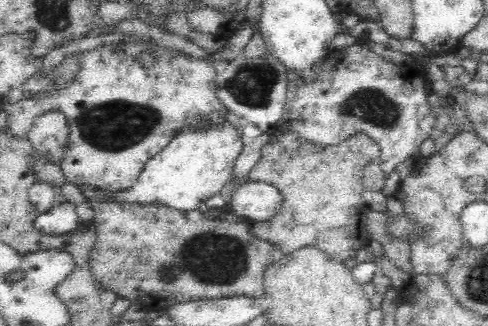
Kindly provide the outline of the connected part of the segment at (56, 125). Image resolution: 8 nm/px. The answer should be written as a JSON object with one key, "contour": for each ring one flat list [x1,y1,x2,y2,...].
{"contour":[[59,111,46,112,34,117,27,132,27,141,31,148,57,161,67,144,67,122]]}

